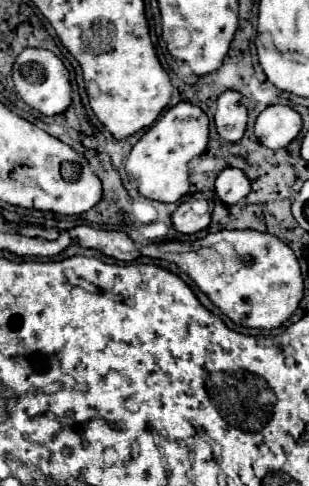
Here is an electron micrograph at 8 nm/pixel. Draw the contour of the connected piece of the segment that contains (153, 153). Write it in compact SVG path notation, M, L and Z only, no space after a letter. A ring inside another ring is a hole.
M179 102L177 106L169 108L147 132L145 136L133 146L127 162L125 172L129 178L135 180L137 190L139 182L147 182L149 192L139 192L145 198L157 200L157 202L169 202L169 200L181 200L189 192L189 176L187 176L187 162L201 154L209 140L209 120L207 114L189 102Z

